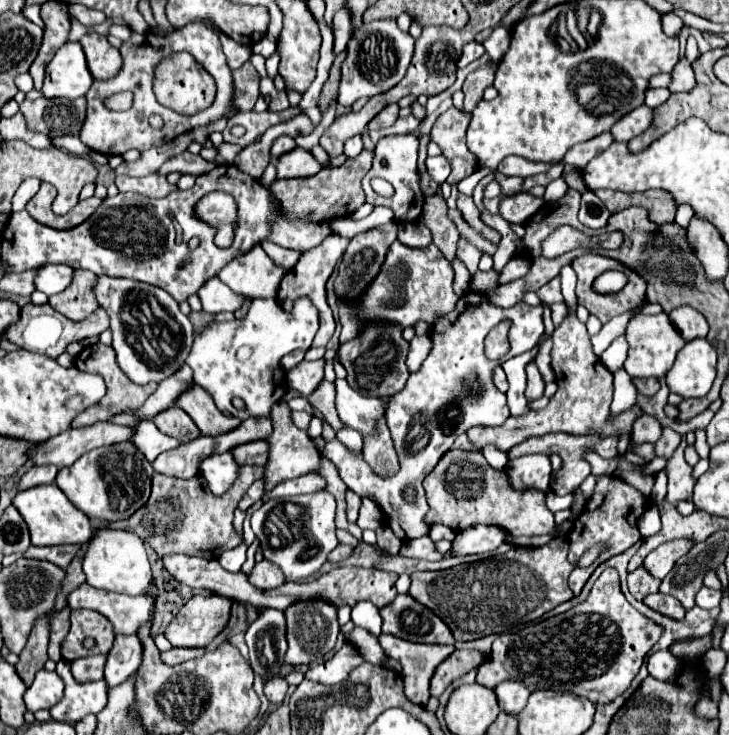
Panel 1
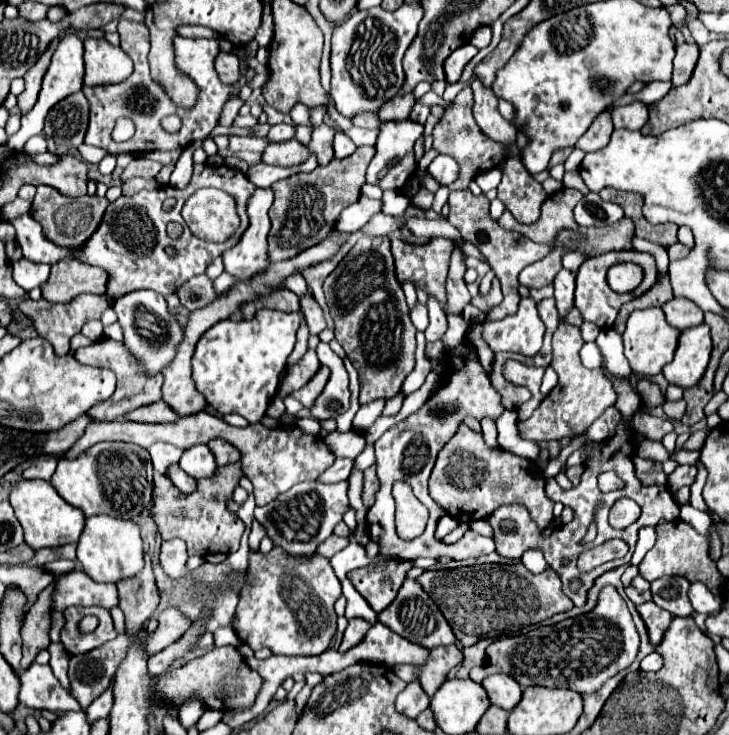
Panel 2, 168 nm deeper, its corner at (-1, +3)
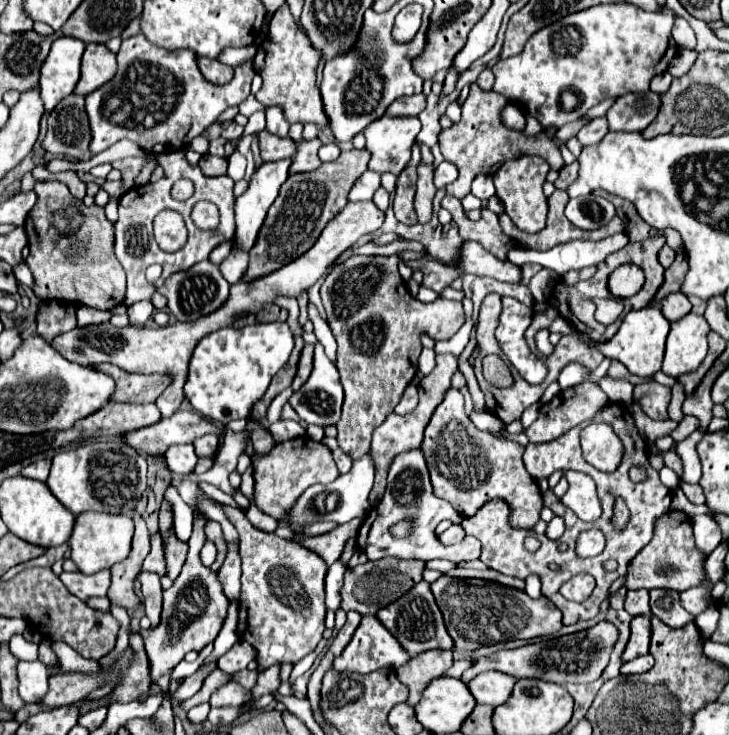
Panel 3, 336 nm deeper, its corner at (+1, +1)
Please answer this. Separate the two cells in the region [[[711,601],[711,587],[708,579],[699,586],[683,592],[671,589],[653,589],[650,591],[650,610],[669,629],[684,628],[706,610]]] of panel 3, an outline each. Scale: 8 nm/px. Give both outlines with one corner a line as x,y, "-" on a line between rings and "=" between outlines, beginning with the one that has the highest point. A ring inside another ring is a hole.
707,578
699,586
680,593
681,606
693,616
703,613
709,601
711,601
711,587
=
671,589
650,591
650,610
669,629
684,628
693,622
694,616
686,612
680,603
680,592

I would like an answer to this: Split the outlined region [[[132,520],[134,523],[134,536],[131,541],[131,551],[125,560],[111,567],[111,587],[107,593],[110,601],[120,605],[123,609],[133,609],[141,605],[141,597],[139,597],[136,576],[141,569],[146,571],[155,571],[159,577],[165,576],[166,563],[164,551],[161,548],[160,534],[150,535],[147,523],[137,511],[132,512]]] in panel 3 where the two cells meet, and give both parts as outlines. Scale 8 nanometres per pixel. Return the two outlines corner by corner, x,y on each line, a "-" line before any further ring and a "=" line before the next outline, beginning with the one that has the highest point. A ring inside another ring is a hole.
137,511
132,512
134,536
131,541
131,551
125,560
111,567
111,587
107,593
110,601
123,609
133,609
141,605
136,576
142,569
150,550
150,532
147,523
=
160,534
150,535
150,550
142,563
142,569
155,571
159,577
165,576
166,563
164,551
161,548

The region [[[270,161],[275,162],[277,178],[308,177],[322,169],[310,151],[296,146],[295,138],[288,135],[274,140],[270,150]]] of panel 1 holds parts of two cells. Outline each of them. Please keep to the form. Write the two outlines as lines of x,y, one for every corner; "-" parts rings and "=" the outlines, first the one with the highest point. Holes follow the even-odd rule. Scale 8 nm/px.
288,135
277,137
272,143
270,150
270,161
279,159
280,155
285,155
288,151
292,151
296,146
295,138
=
298,146
285,155
280,155
274,162
277,178
308,177
322,169
321,164
310,154
310,151

